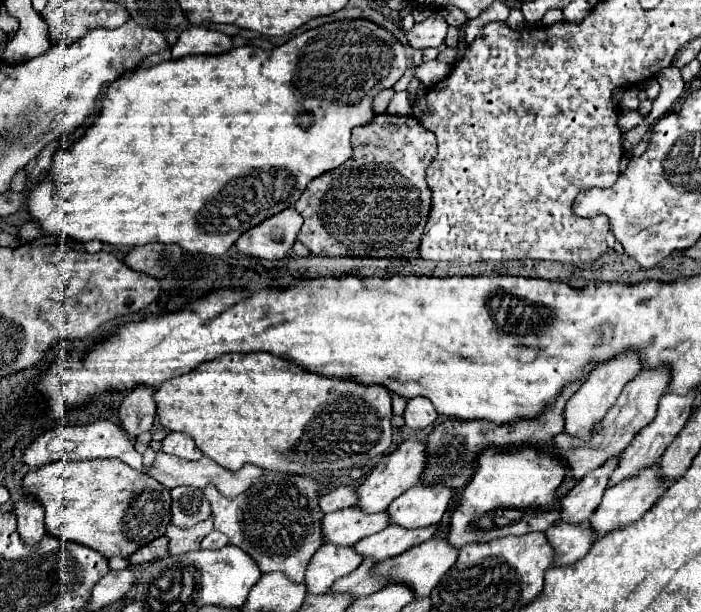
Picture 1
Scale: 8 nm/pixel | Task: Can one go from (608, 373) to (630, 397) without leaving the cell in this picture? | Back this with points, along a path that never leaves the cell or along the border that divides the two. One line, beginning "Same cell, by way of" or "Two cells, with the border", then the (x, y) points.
Two cells, with the border (592, 436), (593, 428), (603, 421), (607, 412), (615, 405), (623, 388), (629, 382), (632, 382), (642, 372), (642, 369)

